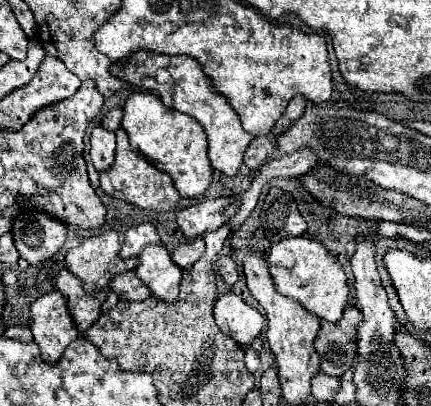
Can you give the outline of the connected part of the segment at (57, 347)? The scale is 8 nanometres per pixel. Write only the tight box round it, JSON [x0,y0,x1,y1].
[31,291,79,363]

